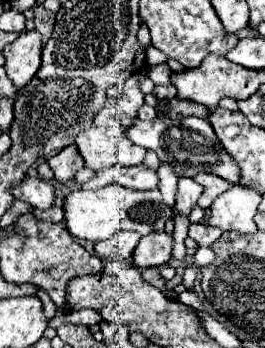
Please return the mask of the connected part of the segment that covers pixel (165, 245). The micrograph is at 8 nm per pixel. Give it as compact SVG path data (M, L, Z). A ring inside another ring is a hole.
M151 233L151 235L141 237L131 259L133 259L133 265L137 269L161 267L171 259L171 249L173 249L173 237L171 235Z

